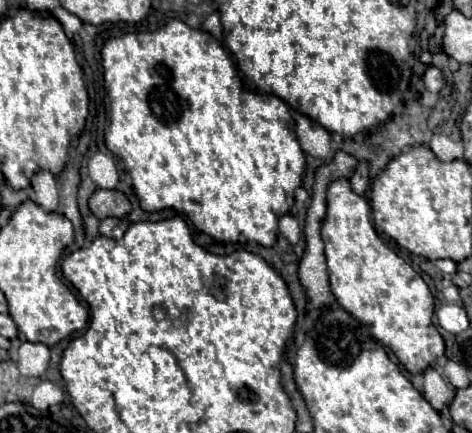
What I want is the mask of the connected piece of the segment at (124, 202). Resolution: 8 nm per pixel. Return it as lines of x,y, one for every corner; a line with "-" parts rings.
96,190
90,196
90,210
96,218
104,220
104,218
122,218
130,212
130,202
128,198
118,192
118,190

